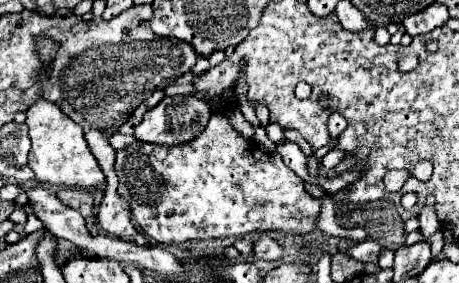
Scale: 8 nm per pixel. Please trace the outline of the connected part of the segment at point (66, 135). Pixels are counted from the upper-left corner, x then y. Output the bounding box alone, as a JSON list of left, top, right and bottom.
[25,100,105,190]

